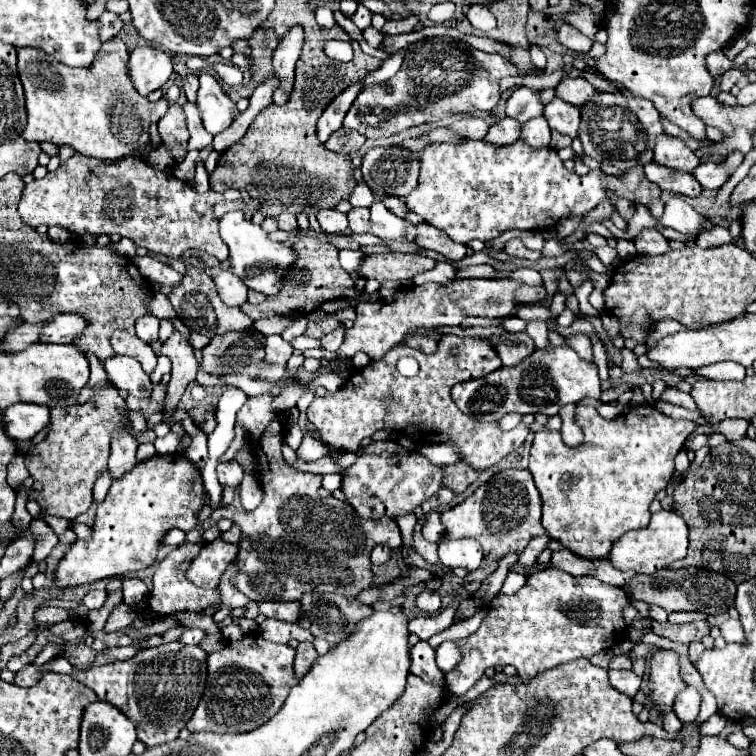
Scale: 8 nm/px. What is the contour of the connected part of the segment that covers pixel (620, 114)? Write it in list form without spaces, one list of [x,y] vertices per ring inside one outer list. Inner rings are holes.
[[[596,94],[588,106],[580,110],[580,142],[584,146],[584,154],[600,160],[602,164],[616,166],[620,170],[630,170],[634,166],[644,166],[652,162],[654,140],[662,134],[660,114],[650,100],[634,98],[626,94],[616,94],[614,106],[602,106],[602,96]]]

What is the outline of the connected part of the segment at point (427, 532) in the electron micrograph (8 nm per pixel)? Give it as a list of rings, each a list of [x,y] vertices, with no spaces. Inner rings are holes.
[[[430,512],[426,516],[426,524],[422,528],[422,534],[428,542],[440,542],[444,538],[444,526],[440,522],[440,514],[438,512]]]

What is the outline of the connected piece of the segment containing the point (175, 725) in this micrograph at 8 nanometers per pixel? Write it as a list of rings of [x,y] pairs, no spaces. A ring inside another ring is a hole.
[[[180,642],[144,648],[134,658],[94,666],[90,670],[72,670],[76,680],[96,692],[100,700],[120,708],[138,730],[138,740],[146,746],[166,744],[178,738],[178,732],[192,718],[206,684],[206,652],[202,648],[184,646]]]

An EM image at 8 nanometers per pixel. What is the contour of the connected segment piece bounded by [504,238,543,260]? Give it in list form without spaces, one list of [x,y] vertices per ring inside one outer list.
[[[512,238],[512,240],[508,240],[504,252],[510,257],[525,258],[529,260],[538,260],[543,257],[541,251],[526,250],[526,246],[524,246],[524,242],[522,242],[520,238]]]

